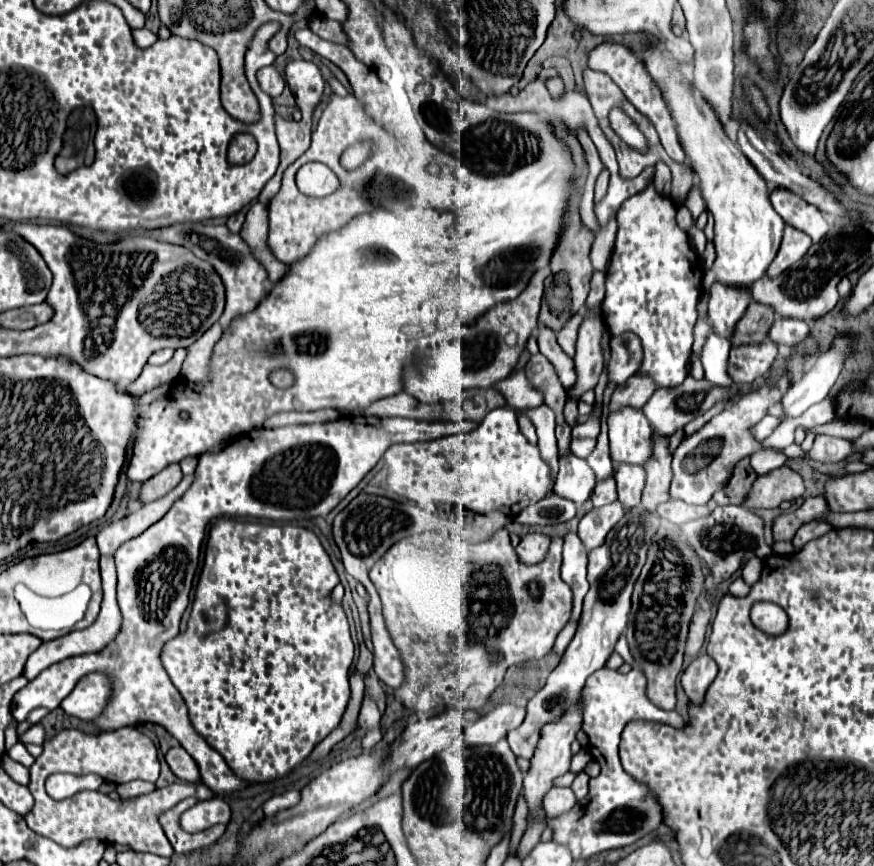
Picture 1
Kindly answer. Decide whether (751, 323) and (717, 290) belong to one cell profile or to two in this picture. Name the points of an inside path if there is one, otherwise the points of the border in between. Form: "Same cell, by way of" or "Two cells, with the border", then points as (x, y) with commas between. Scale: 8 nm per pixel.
Two cells, with the border (731, 342), (732, 334), (735, 334), (737, 323), (739, 323), (740, 318), (744, 317), (747, 307), (749, 306), (749, 303), (752, 300)

